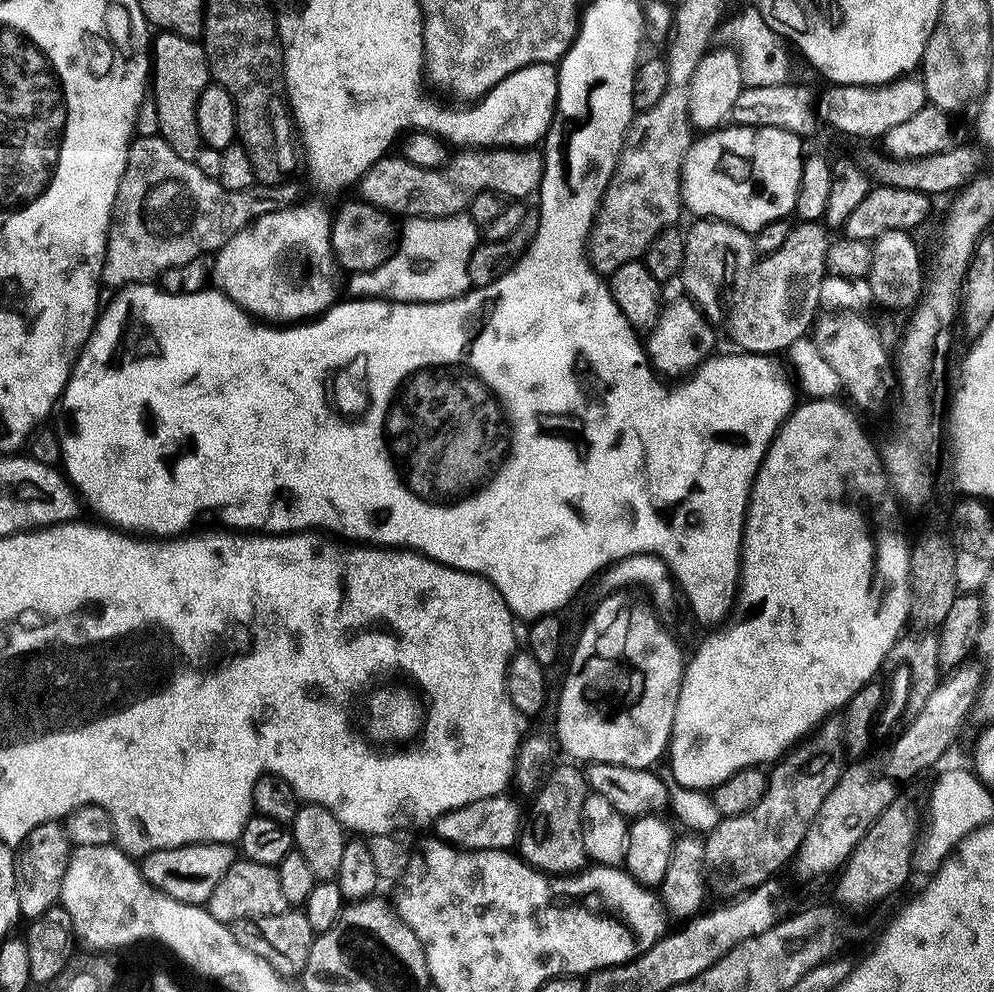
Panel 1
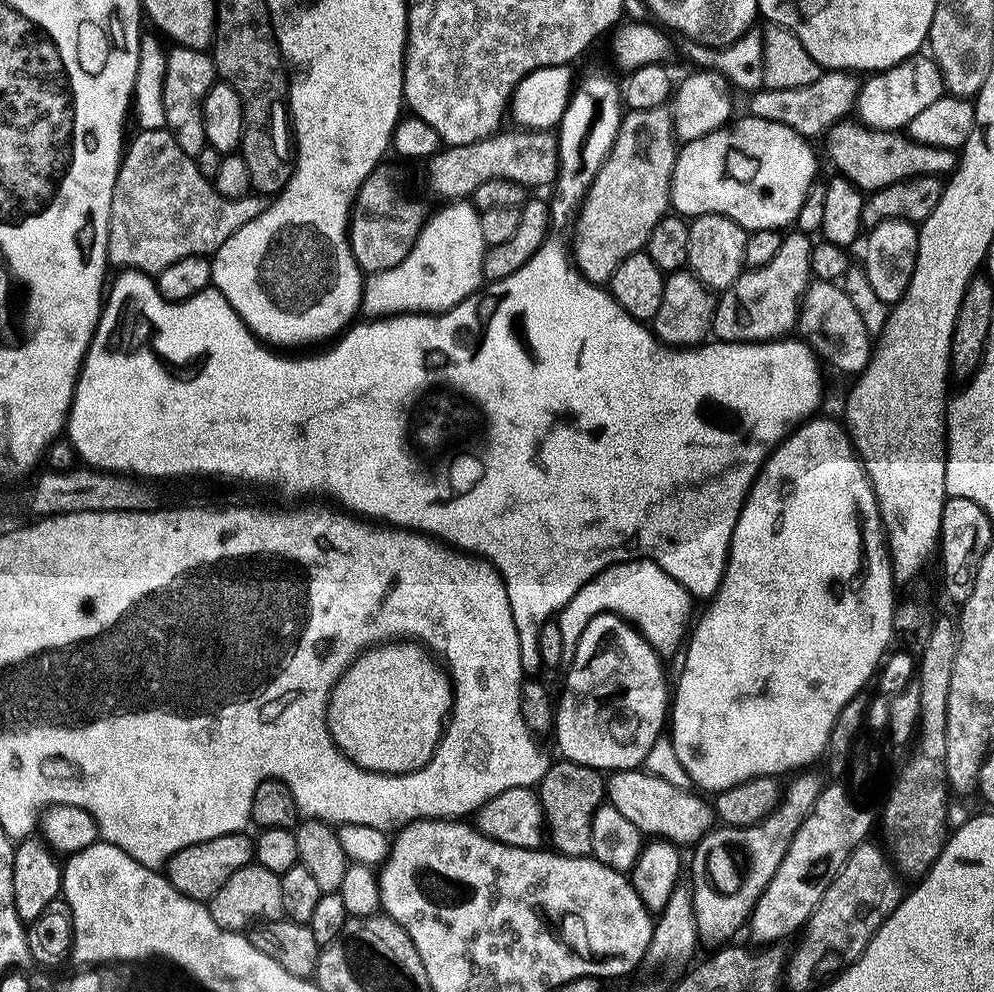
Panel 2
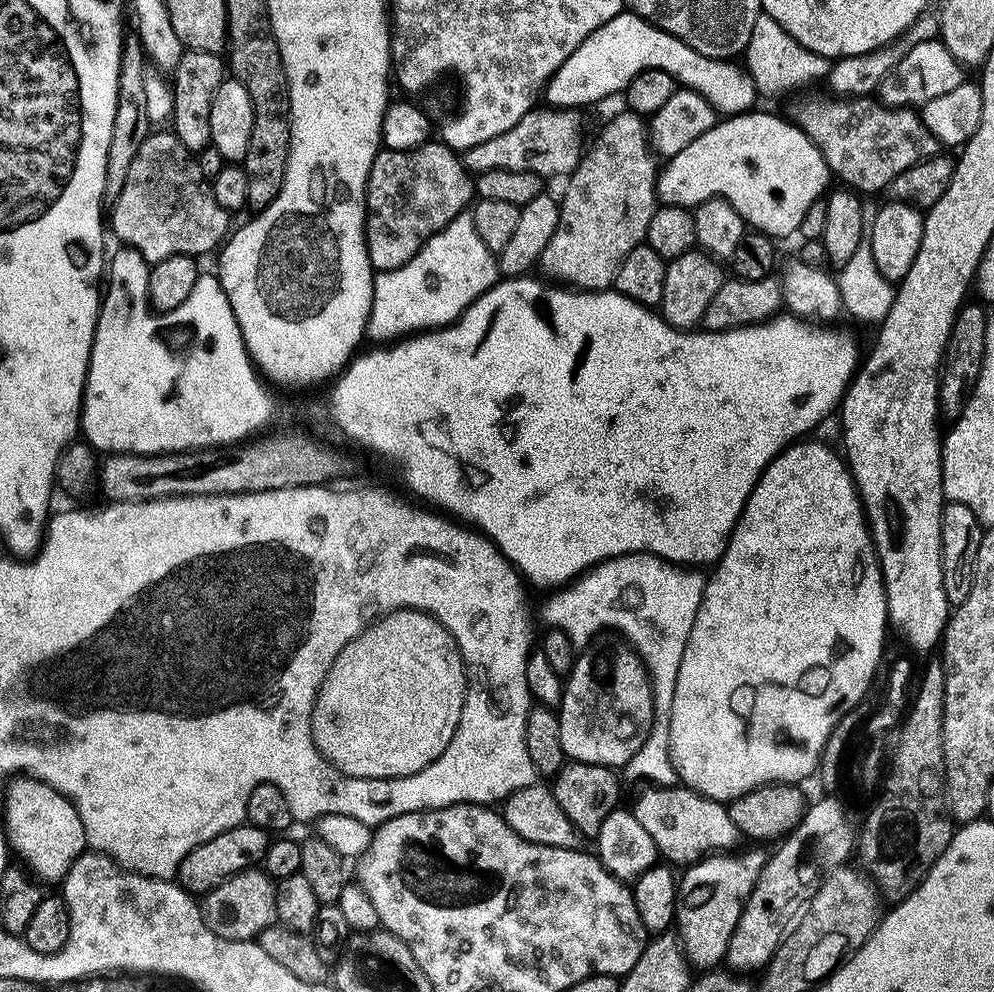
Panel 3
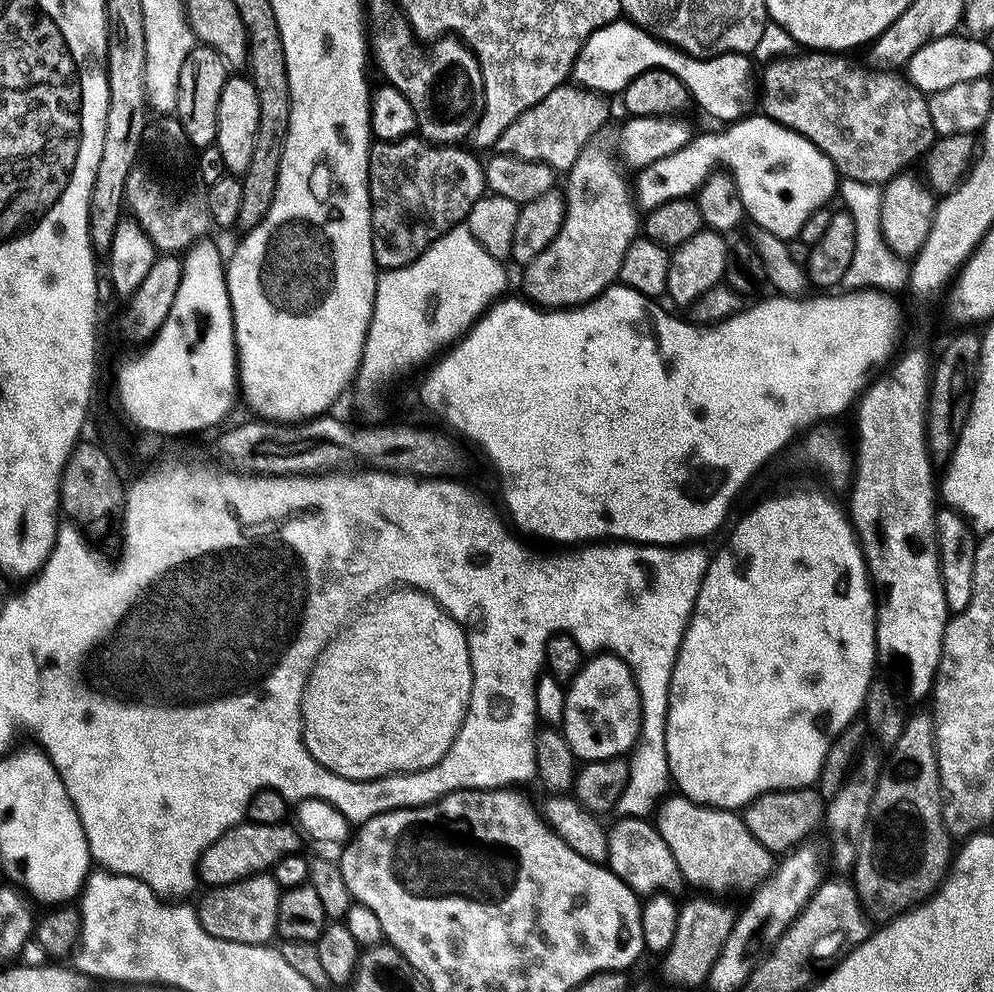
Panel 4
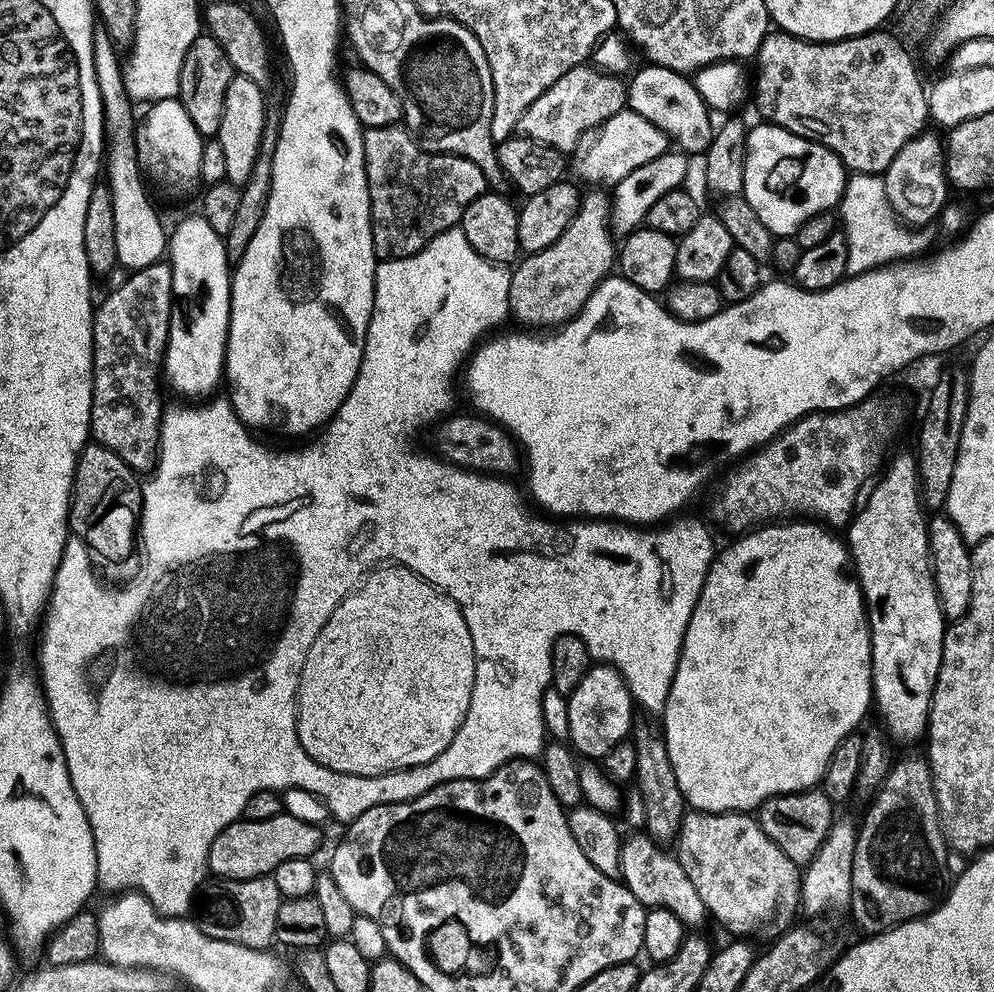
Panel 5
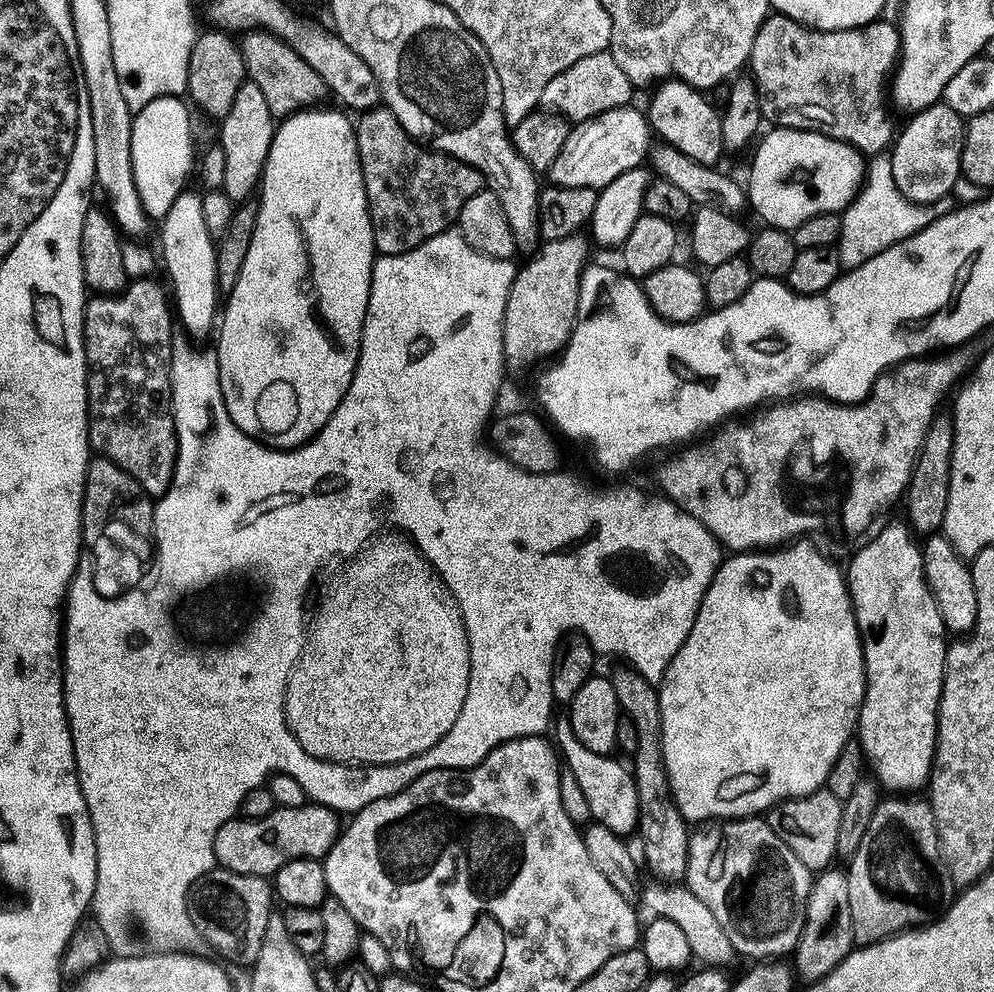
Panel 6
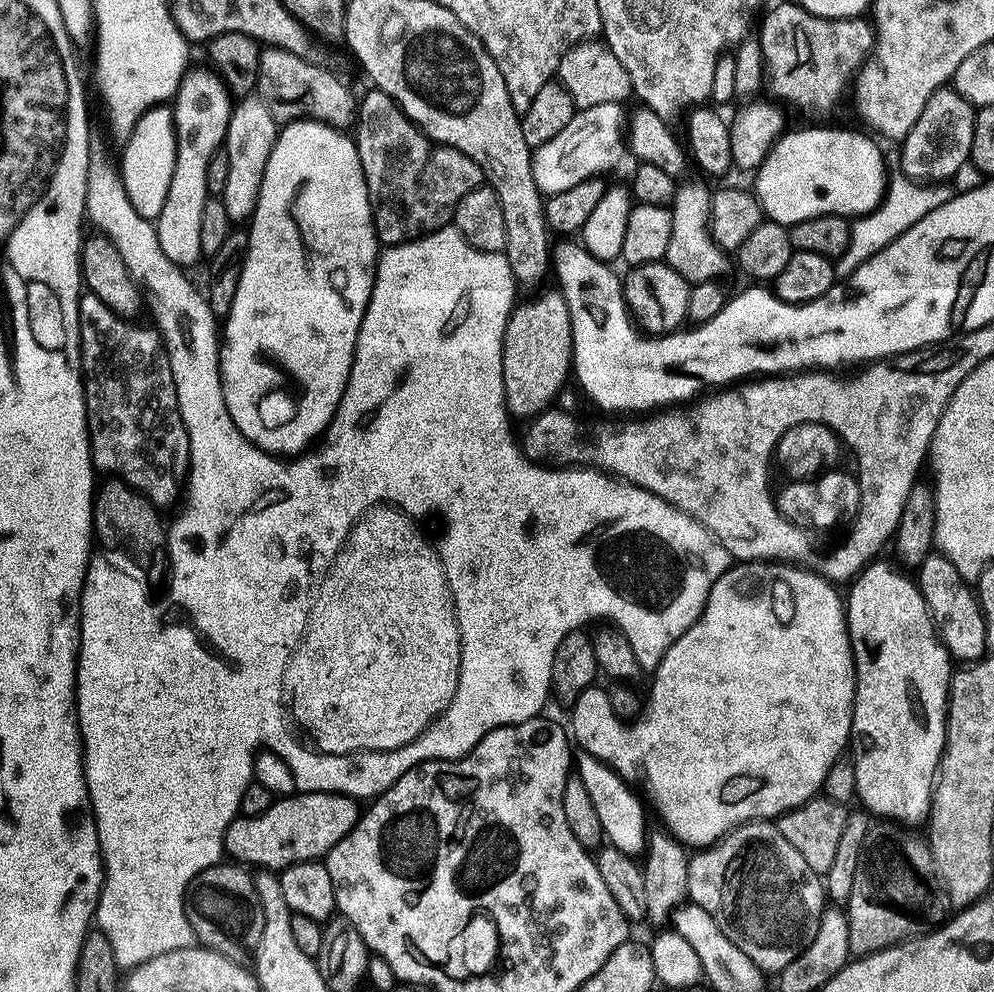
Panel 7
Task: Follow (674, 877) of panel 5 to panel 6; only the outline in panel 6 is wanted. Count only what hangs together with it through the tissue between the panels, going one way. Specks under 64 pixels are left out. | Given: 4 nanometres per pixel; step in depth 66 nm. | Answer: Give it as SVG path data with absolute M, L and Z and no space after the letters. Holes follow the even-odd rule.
M667 882L651 883L645 883L642 888L642 901L644 900L645 908L643 911L645 913L648 911L649 917L669 920L682 926L682 931L690 941L690 950L697 961L704 960L700 962L713 968L731 969L731 964L738 960L736 947L730 942L730 938L726 938L726 930L722 930L718 918L714 918L714 913L702 903L702 898L694 895L687 886L677 886Z

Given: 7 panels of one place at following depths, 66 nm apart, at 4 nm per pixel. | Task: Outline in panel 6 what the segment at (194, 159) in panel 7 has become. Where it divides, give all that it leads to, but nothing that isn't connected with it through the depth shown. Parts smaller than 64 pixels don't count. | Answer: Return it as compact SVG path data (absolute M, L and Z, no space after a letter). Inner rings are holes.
M185 190L178 202L174 202L174 210L166 214L161 227L164 229L160 232L160 244L164 247L163 267L164 264L168 267L168 276L172 279L170 288L174 293L174 308L179 323L181 320L188 327L190 335L204 336L211 330L212 323L213 328L217 323L222 293L218 282L217 241L212 239L210 230L206 230L206 218L202 215L203 195L199 191L192 191Z

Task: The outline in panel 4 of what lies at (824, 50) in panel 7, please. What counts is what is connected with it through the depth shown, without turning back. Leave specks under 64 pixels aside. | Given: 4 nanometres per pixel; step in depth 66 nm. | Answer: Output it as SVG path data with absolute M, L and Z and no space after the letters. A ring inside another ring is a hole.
M809 51L804 56L792 56L789 60L776 60L768 69L762 72L762 112L774 122L778 122L783 128L789 128L791 132L798 133L802 138L806 138L810 142L814 142L814 146L818 146L818 150L822 150L822 154L826 154L826 158L830 158L830 162L836 167L837 173L844 180L853 180L854 182L866 182L867 184L875 184L877 186L888 185L896 176L905 173L910 164L916 159L919 161L921 157L927 154L938 139L936 127L934 126L934 118L930 118L930 110L928 109L929 97L923 92L918 91L913 84L908 83L903 75L897 74L892 70L873 70L867 72L864 68L855 68L848 61L849 57L844 54L829 54L827 52Z

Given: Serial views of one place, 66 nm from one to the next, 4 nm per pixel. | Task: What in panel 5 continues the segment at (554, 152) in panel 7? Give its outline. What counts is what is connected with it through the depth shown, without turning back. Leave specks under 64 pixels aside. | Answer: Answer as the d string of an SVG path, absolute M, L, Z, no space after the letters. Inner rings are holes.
M625 110L581 138L571 157L570 168L571 171L572 168L576 171L577 181L585 180L592 184L588 186L615 186L622 182L622 178L630 178L634 170L646 166L646 162L654 162L654 158L667 156L669 151L668 136L658 130L654 122L646 122L646 118L638 118L638 114Z

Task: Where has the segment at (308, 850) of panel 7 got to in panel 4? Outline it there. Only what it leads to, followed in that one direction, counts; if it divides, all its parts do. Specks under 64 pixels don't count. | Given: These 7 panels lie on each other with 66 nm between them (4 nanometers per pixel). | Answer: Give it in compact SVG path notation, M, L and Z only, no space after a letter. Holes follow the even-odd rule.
M245 822L223 832L218 842L214 842L200 859L199 883L208 884L209 889L224 888L228 884L241 883L261 873L271 873L276 864L282 862L282 858L295 856L301 851L301 833L295 827L288 827L287 823L258 825Z

